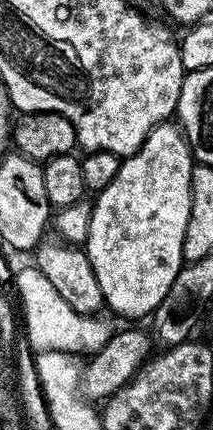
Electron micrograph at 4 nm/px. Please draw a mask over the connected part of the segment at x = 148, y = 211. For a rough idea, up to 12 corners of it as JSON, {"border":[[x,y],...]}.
{"border":[[160,123],[95,196],[104,306],[140,321],[184,266],[194,160]]}

